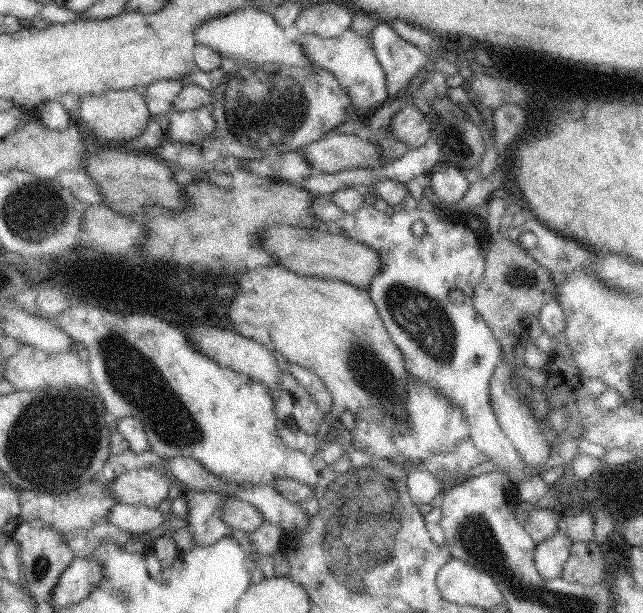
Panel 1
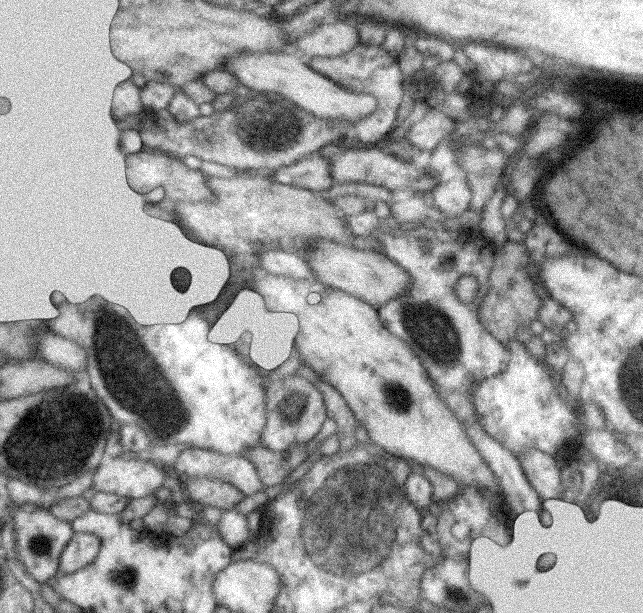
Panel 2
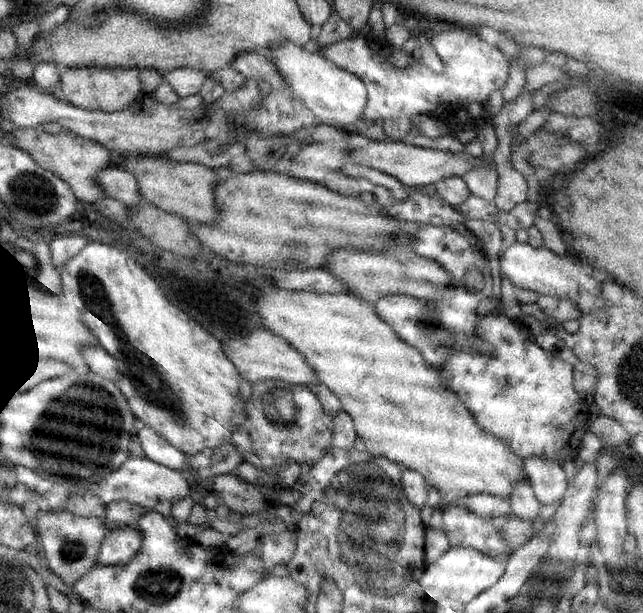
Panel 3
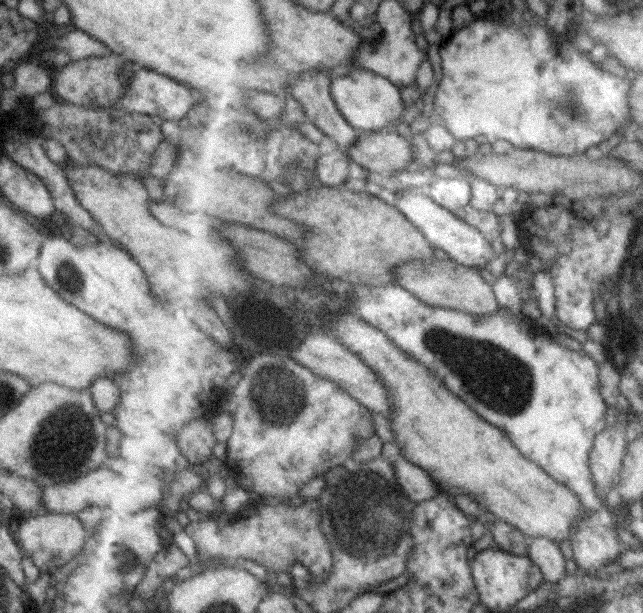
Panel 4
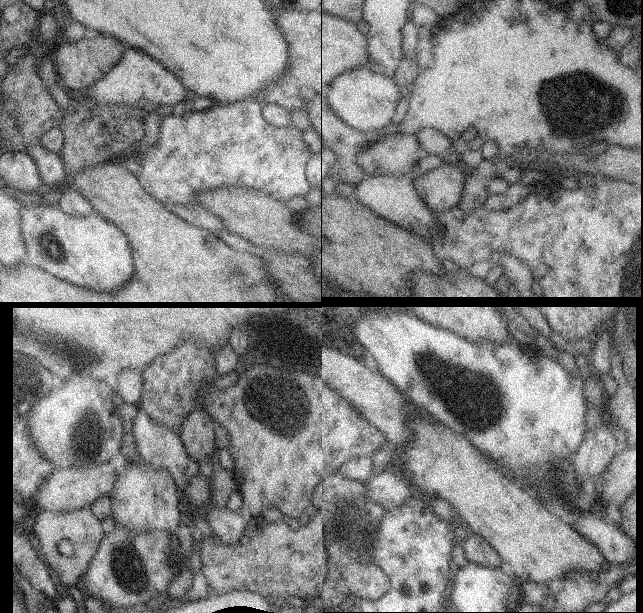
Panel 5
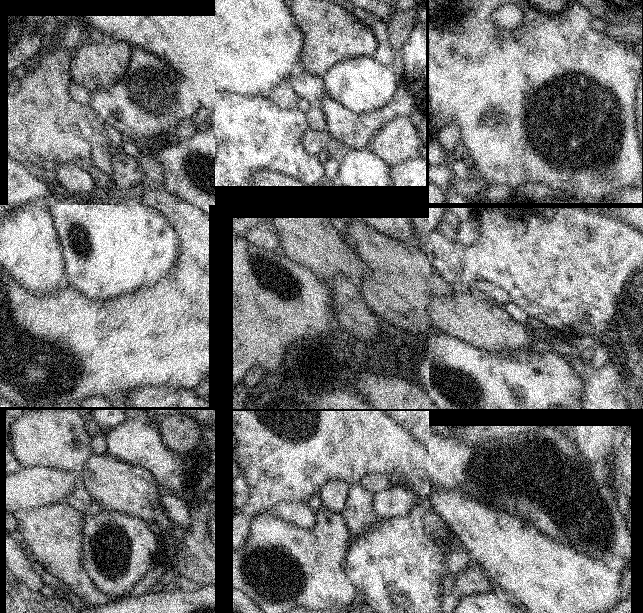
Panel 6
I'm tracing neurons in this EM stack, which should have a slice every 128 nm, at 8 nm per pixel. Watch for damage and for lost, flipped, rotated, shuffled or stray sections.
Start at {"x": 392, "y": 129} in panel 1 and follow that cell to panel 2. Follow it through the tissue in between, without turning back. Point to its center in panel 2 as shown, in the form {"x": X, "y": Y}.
{"x": 432, "y": 128}

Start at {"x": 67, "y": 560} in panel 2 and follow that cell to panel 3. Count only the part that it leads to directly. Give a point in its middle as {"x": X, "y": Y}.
{"x": 122, "y": 544}

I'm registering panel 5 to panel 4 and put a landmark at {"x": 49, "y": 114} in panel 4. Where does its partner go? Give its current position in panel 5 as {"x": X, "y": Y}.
{"x": 46, "y": 100}

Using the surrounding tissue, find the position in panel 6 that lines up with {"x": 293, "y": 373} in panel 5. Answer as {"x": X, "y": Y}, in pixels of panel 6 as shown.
{"x": 306, "y": 388}

